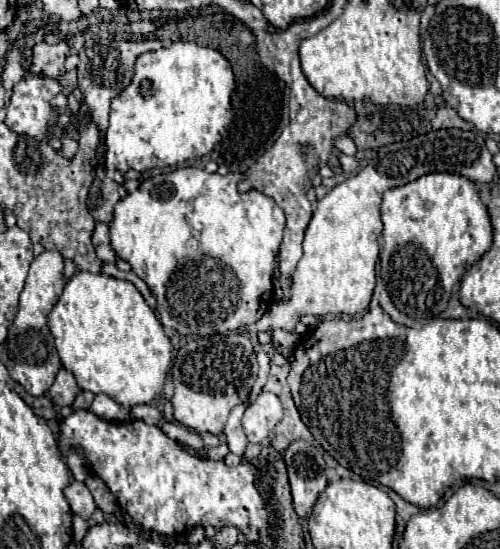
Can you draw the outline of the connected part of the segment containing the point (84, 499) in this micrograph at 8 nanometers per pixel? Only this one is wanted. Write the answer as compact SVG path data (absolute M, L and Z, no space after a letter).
M70 480L70 484L64 488L64 496L72 508L74 514L80 514L82 518L90 518L90 514L96 510L94 498L90 494L90 490L86 488L84 482L78 480Z

